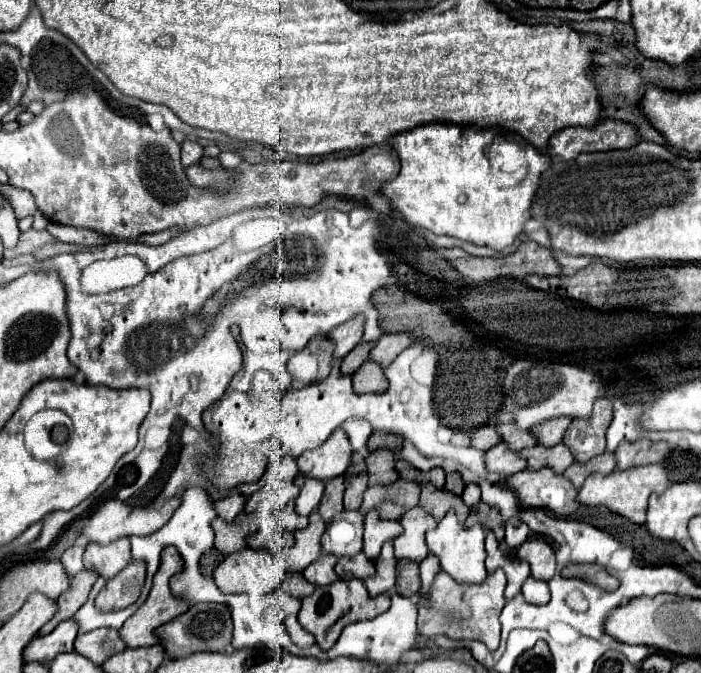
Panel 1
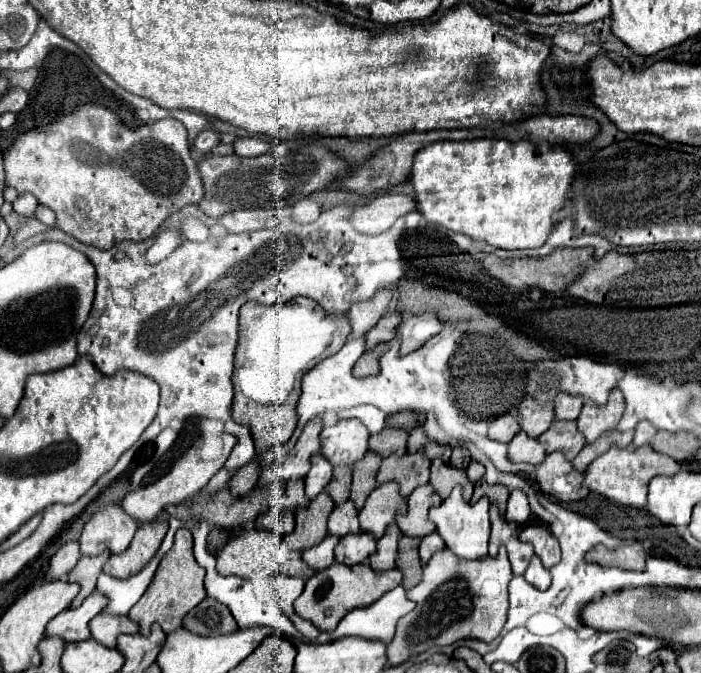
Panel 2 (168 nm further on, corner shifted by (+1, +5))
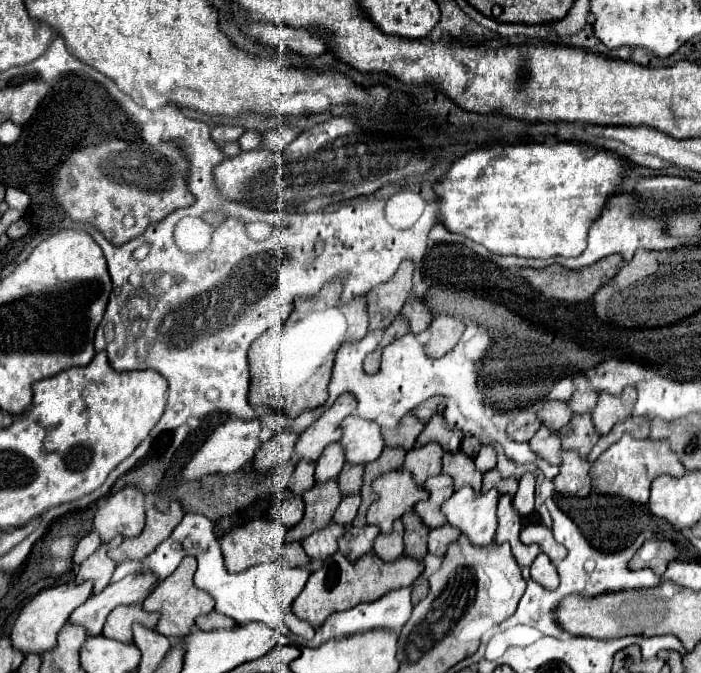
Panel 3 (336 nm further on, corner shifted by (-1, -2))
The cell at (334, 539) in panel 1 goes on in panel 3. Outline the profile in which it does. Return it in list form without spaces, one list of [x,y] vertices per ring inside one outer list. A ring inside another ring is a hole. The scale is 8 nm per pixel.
[[[355,493],[355,495],[349,495],[349,497],[343,497],[343,501],[341,501],[339,509],[335,511],[335,517],[333,517],[333,521],[335,521],[337,525],[341,525],[341,527],[349,527],[349,525],[351,525],[351,521],[355,519],[355,515],[357,515],[359,503],[361,503],[361,497],[359,497],[359,493]]]

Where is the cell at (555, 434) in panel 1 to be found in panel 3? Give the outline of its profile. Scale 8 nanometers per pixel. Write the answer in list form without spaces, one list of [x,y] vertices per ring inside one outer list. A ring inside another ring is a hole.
[[[577,375],[577,377],[573,379],[573,385],[575,385],[575,393],[573,393],[571,399],[567,401],[569,409],[571,409],[575,415],[591,411],[591,409],[595,407],[595,401],[597,401],[595,389],[591,389],[591,387],[587,385],[587,379],[585,379],[583,375]]]

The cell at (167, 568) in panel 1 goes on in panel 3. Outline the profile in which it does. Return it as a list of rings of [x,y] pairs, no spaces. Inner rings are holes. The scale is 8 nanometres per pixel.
[[[187,555],[181,565],[175,569],[175,573],[167,579],[163,579],[161,583],[157,583],[153,587],[153,591],[149,593],[149,597],[145,599],[143,603],[143,609],[145,611],[153,611],[153,613],[159,613],[159,621],[157,621],[157,627],[155,631],[169,637],[169,639],[181,639],[185,637],[187,633],[191,633],[193,629],[193,623],[195,623],[195,617],[199,615],[207,615],[209,611],[213,611],[213,597],[195,587],[193,583],[193,573],[195,573],[195,567],[197,567],[197,559],[193,555]]]

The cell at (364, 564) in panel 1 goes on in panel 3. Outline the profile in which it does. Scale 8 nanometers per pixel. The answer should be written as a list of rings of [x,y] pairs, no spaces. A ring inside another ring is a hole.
[[[351,525],[345,529],[345,535],[339,539],[339,553],[349,561],[357,561],[359,557],[371,553],[377,535],[379,535],[379,527],[375,525],[373,527],[365,525],[361,529]]]

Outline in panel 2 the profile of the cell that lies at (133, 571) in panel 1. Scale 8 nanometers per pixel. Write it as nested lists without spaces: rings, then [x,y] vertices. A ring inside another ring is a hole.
[[[161,520],[141,524],[133,542],[129,544],[129,548],[121,554],[111,554],[109,560],[105,562],[103,572],[111,574],[115,578],[127,578],[131,574],[137,574],[159,550],[165,530],[167,530],[167,526]]]

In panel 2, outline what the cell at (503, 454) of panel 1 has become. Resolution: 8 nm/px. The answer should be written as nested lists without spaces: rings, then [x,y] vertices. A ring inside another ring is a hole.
[[[519,432],[511,442],[509,442],[509,460],[513,462],[531,462],[531,464],[541,464],[547,456],[545,444],[539,440],[529,438],[525,432]]]

